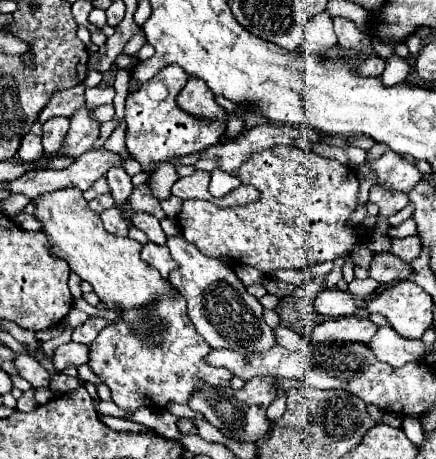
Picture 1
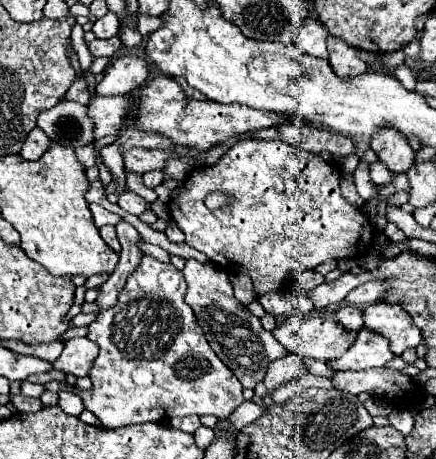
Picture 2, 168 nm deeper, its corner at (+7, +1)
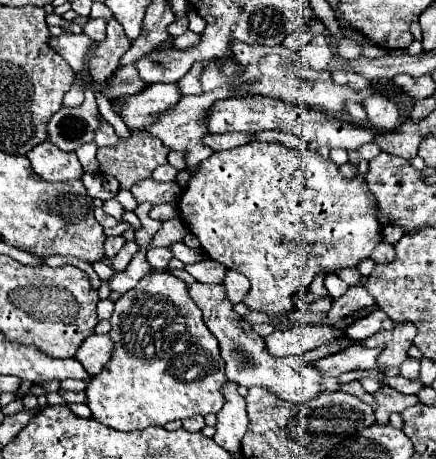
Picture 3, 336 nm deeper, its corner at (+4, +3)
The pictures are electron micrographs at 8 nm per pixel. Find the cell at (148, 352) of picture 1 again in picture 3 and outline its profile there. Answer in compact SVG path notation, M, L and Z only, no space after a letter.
M148 273L134 289L116 301L110 323L112 331L108 335L114 341L112 359L86 387L88 407L96 421L118 431L136 431L150 425L164 425L174 419L218 413L222 409L224 395L220 387L226 383L224 359L220 357L216 337L204 325L202 313L190 299L182 279L168 273Z

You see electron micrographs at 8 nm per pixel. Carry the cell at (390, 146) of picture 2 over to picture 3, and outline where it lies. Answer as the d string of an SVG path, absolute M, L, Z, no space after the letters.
M372 93L368 101L364 101L364 109L368 113L368 121L372 127L380 131L394 131L402 119L394 101L388 101L382 93Z

